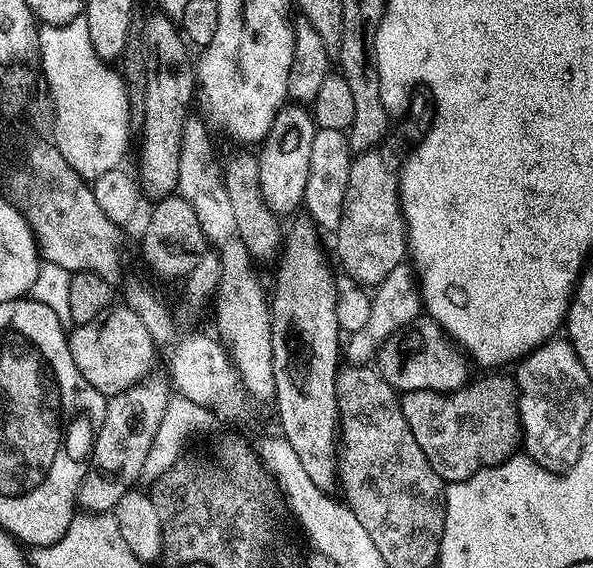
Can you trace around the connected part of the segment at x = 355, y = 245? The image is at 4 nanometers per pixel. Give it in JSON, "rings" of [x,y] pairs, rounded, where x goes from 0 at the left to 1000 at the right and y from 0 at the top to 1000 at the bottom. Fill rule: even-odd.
{"rings":[[[636,264],[599,271],[590,282],[587,333],[580,340],[577,387],[567,401],[570,452],[590,475],[594,493],[629,509],[681,461],[688,449],[685,384],[678,380],[673,310]]]}

